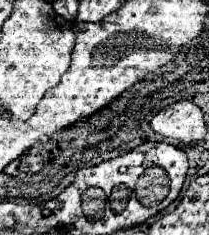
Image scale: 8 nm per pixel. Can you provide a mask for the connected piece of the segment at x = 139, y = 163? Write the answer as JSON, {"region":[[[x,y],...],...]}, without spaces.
{"region":[[[147,141],[141,147],[133,149],[127,155],[117,157],[117,163],[113,163],[113,167],[117,167],[117,171],[121,171],[121,175],[125,175],[125,179],[129,179],[129,183],[133,183],[133,179],[137,179],[137,175],[141,175],[141,171],[145,171],[145,167],[165,167],[165,171],[169,171],[169,179],[171,179],[171,191],[167,195],[165,201],[161,201],[159,205],[155,205],[153,209],[163,211],[169,203],[173,203],[183,187],[189,163],[187,163],[187,155],[167,143],[153,143]]]}

